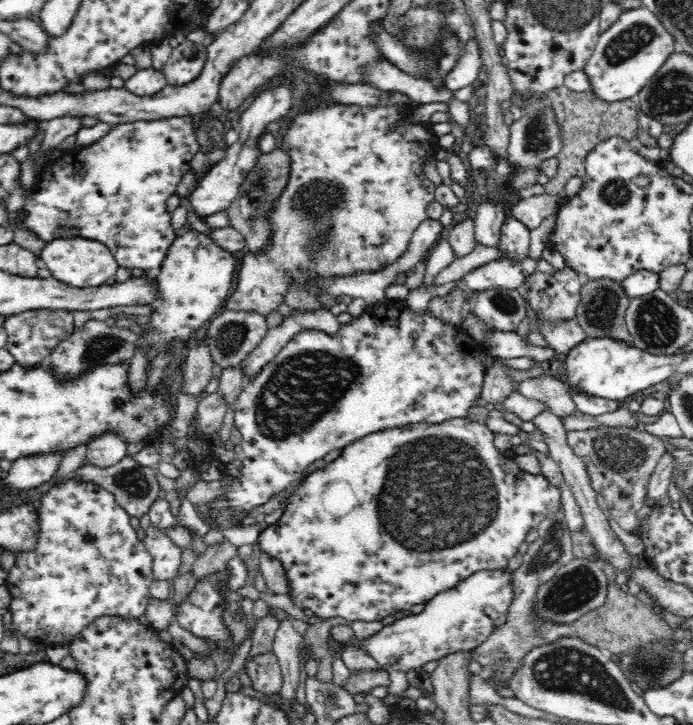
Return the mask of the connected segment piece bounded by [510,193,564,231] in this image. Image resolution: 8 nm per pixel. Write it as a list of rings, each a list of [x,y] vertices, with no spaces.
[[[529,193],[510,208],[511,217],[531,231],[540,226],[544,218],[556,215],[563,201],[562,197],[550,196],[547,193],[543,196],[534,196]]]

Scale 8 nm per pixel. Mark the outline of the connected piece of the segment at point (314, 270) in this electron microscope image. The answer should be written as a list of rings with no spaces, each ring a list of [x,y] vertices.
[[[330,103],[324,108],[316,107],[295,116],[280,144],[280,149],[290,159],[288,184],[286,184],[285,190],[282,190],[282,194],[273,200],[271,209],[265,214],[271,234],[269,241],[263,249],[256,252],[248,251],[242,256],[238,278],[236,278],[236,289],[227,298],[223,309],[233,310],[234,312],[257,312],[260,316],[268,318],[270,314],[280,310],[280,306],[285,303],[284,294],[288,294],[288,290],[292,286],[305,290],[313,297],[322,296],[324,291],[318,285],[312,285],[314,280],[318,280],[318,278],[319,280],[324,280],[324,278],[344,278],[344,276],[354,276],[354,274],[378,272],[378,270],[384,270],[384,268],[396,264],[396,260],[402,258],[404,252],[408,252],[413,232],[416,232],[417,226],[429,219],[428,206],[434,202],[436,192],[431,180],[424,173],[424,164],[428,160],[434,159],[435,154],[438,154],[438,150],[443,149],[438,141],[439,136],[436,135],[434,129],[430,126],[430,122],[412,123],[410,121],[409,118],[413,111],[406,109],[402,103],[384,103],[383,105],[368,106]]]

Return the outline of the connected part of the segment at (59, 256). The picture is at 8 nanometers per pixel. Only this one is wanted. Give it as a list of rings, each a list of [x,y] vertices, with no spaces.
[[[56,238],[45,244],[40,258],[45,260],[52,277],[77,289],[106,285],[106,280],[112,278],[119,267],[105,244],[87,238]]]

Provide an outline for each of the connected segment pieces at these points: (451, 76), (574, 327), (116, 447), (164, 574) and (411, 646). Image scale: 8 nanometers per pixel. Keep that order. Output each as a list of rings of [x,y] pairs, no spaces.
[[[470,43],[460,54],[460,61],[457,61],[456,66],[447,74],[446,88],[453,91],[468,84],[479,84],[481,70],[483,66],[480,61],[480,47]]]
[[[577,320],[562,322],[558,326],[540,326],[540,331],[551,344],[554,351],[566,356],[580,342],[587,339],[586,331],[579,325]]]
[[[110,431],[98,438],[93,438],[88,444],[86,452],[86,462],[92,463],[96,467],[108,467],[118,464],[128,454],[128,439],[125,436]]]
[[[150,526],[146,532],[144,546],[149,550],[153,560],[154,580],[168,580],[177,576],[177,570],[182,560],[182,551],[168,540],[165,530]]]
[[[484,570],[468,576],[452,590],[437,594],[417,615],[382,627],[372,636],[341,643],[334,641],[331,650],[342,655],[346,646],[353,646],[367,654],[390,675],[389,693],[398,694],[407,688],[406,673],[421,669],[431,661],[440,661],[454,652],[472,651],[492,634],[492,631],[506,620],[506,613],[512,600],[511,576],[507,570]]]

